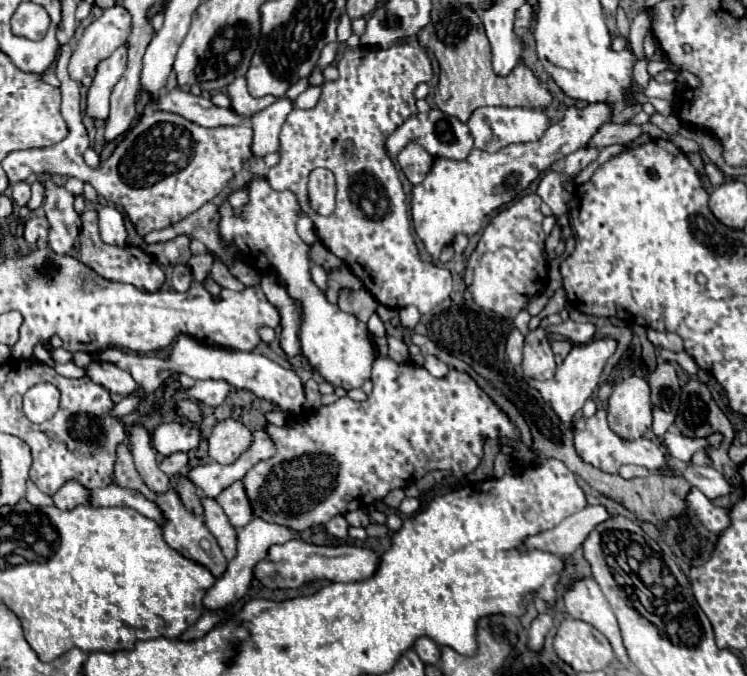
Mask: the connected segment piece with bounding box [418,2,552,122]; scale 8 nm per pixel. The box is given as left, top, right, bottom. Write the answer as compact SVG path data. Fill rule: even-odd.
M454 2L450 6L436 6L432 10L432 22L418 34L422 48L434 52L440 64L438 94L434 94L436 106L448 116L468 122L470 114L478 106L524 106L524 108L548 108L552 94L538 82L538 78L524 64L518 64L510 76L502 78L492 72L490 44L482 30L482 54L476 50L476 36L480 32L480 18L468 6Z

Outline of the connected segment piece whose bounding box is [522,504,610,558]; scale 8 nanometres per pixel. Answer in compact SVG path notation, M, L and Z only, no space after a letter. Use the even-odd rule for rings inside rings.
M586 506L584 510L564 518L552 530L530 536L522 548L540 548L544 552L556 552L556 556L562 558L570 556L582 546L588 534L608 518L610 512L606 510L606 506Z

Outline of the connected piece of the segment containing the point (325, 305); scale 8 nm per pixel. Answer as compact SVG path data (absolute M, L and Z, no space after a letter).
M254 176L246 184L246 190L248 202L242 206L240 214L234 212L228 200L220 204L218 212L222 244L236 244L244 262L248 262L262 274L274 274L284 284L288 296L302 304L300 340L302 354L308 364L332 386L340 386L344 390L360 388L364 380L370 378L370 368L376 360L374 342L364 322L328 302L326 294L312 282L308 244L304 244L296 234L296 220L300 212L296 194L290 190L272 190L266 178L260 176Z

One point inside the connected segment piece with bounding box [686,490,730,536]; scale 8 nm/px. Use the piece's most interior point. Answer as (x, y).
(716, 519)

